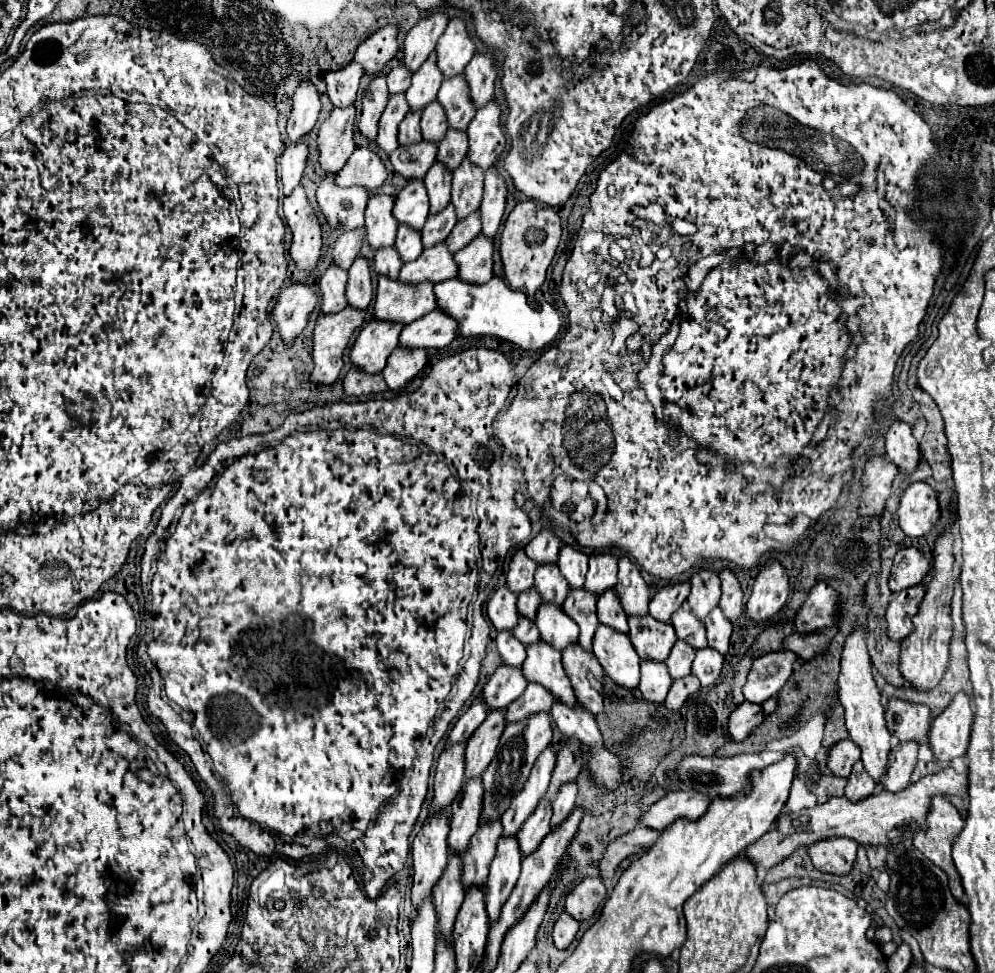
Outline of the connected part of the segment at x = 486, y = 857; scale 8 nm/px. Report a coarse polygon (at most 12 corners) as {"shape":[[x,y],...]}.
{"shape":[[501,818],[485,820],[465,850],[465,888],[489,874]]}

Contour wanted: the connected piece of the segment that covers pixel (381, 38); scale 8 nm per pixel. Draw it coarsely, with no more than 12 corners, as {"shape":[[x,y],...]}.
{"shape":[[385,24],[365,38],[355,62],[377,74],[397,54],[399,26]]}

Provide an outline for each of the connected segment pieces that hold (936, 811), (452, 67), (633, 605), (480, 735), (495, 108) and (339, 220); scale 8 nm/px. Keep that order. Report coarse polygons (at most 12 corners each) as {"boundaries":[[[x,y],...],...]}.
{"boundaries":[[[933,796],[925,830],[913,846],[949,876],[957,900],[965,894],[951,858],[963,824],[945,796]],[[453,18],[437,42],[443,76],[461,74],[475,42]],[[619,558],[615,590],[627,614],[647,614],[639,568]],[[491,710],[467,742],[465,776],[475,778],[493,760],[505,712]],[[501,108],[477,110],[467,128],[471,162],[487,170],[505,148]],[[337,186],[317,188],[319,212],[341,232],[363,226],[369,192]]]}

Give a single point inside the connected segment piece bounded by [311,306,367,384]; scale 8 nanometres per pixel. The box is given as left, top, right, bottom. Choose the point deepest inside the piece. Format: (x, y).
(332, 333)

